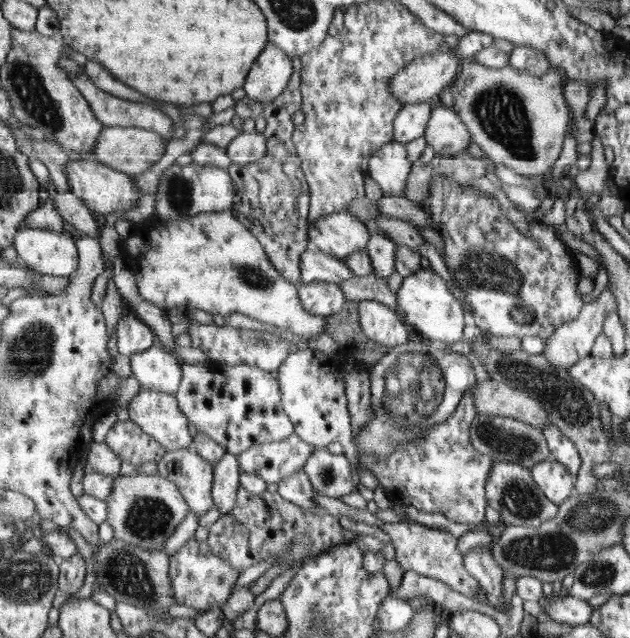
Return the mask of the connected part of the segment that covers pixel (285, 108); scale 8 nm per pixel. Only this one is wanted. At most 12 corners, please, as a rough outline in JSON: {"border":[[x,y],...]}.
{"border":[[297,71],[265,103],[267,155],[228,170],[232,212],[299,286],[310,186],[294,142]]}

